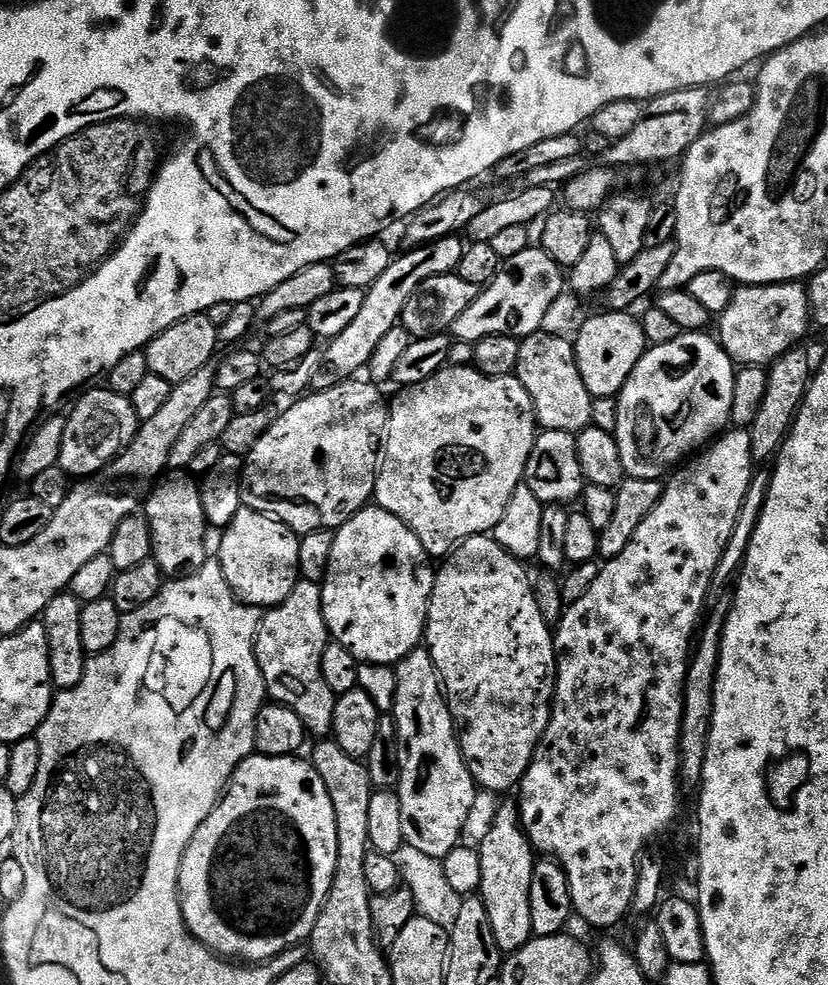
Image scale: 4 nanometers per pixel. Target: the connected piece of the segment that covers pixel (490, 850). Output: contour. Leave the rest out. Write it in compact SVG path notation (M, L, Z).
M504 802L499 805L490 834L478 844L478 853L481 860L481 884L478 896L484 901L486 914L490 914L490 930L494 930L494 942L498 942L501 953L514 953L522 946L526 946L526 942L530 942L533 937L530 926L530 878L534 878L534 866L538 859L528 835L520 824L520 809L515 803Z

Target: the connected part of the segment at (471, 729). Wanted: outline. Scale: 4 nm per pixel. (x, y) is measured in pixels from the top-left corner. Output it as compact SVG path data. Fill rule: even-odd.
M491 535L471 536L470 539L459 545L439 565L436 572L436 581L432 587L432 597L428 603L428 627L426 629L426 647L432 656L432 661L436 667L436 673L440 676L440 682L444 690L444 695L448 702L448 708L452 711L452 718L456 722L458 729L458 739L460 749L464 755L464 761L468 764L468 769L472 779L485 792L502 794L517 787L524 779L526 770L532 761L532 755L536 753L536 747L540 744L540 739L544 736L544 731L548 728L548 723L552 717L552 701L556 694L556 641L553 629L542 618L542 610L538 610L536 601L536 589L533 581L528 580L528 572L521 561L513 558L507 550L492 539Z

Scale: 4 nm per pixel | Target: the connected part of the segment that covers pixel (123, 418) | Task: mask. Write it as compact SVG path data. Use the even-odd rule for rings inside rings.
M104 386L94 389L93 392L87 392L85 391L83 393L85 396L73 406L72 413L67 413L66 430L62 438L62 450L60 451L58 466L72 478L91 478L103 473L104 469L131 444L138 427L136 411L129 397L119 396L117 392Z

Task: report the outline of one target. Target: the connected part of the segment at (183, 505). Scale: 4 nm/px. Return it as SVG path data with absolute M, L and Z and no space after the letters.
M172 474L169 480L163 480L151 489L152 497L148 505L142 508L152 531L151 559L156 561L165 577L189 576L202 570L202 566L210 559L208 540L204 537L210 532L210 525L202 510L200 484L188 474Z

